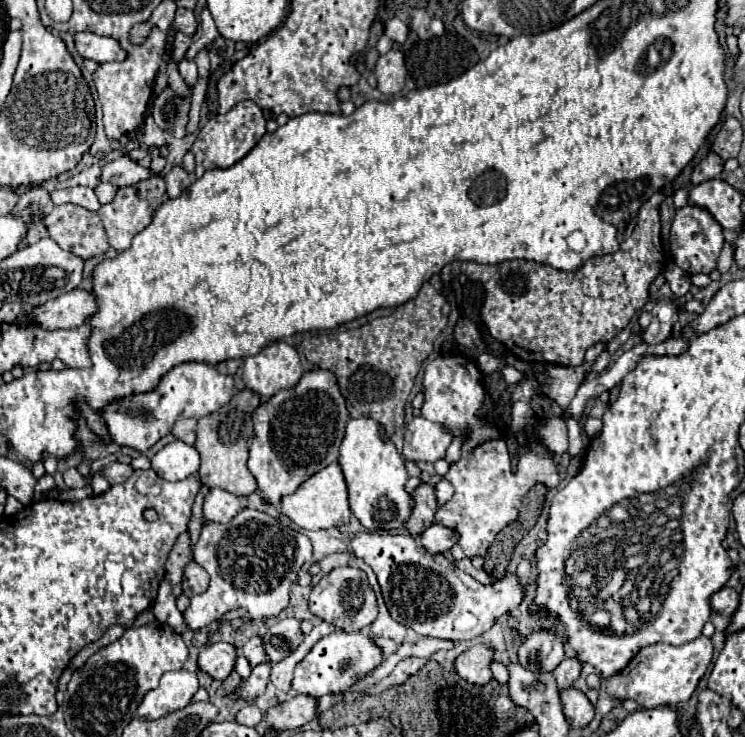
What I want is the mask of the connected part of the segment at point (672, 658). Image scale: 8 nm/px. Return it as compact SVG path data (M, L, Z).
M699 636L693 642L683 646L669 644L651 644L639 650L639 654L619 672L605 680L607 696L615 700L635 700L641 708L657 706L677 706L679 702L689 700L695 692L699 678L707 672L707 666L713 658L713 644L707 636Z

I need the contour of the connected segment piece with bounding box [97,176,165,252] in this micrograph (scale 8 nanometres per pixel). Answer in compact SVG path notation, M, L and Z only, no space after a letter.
M151 176L151 178L143 180L143 182L137 182L135 186L117 188L115 198L109 204L103 204L99 208L99 212L97 212L99 218L103 220L103 226L105 226L109 244L117 252L127 250L127 246L131 246L133 236L137 232L141 232L151 222L151 216L157 210L157 206L163 202L163 198L165 198L165 180L161 176Z

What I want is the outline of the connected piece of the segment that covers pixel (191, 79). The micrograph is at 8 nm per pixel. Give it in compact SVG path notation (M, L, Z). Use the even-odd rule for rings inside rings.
M187 60L179 62L179 72L181 72L183 80L187 82L187 86L193 88L195 82L197 82L197 66L195 66L195 62L187 62Z

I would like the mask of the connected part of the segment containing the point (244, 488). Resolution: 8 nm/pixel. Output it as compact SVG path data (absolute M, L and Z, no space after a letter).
M239 390L231 398L229 404L219 408L213 414L207 414L199 420L197 428L197 442L195 448L201 454L201 468L199 480L207 488L223 488L235 496L249 496L257 490L257 482L247 468L247 452L249 452L249 436L253 432L251 414L259 406L259 396L251 390Z

